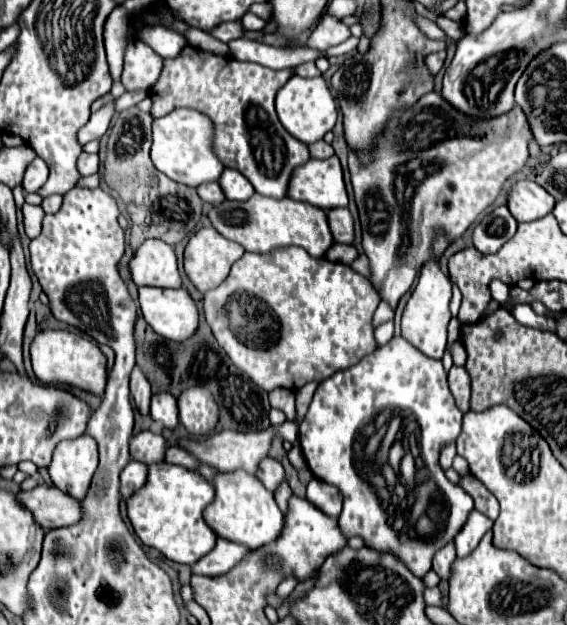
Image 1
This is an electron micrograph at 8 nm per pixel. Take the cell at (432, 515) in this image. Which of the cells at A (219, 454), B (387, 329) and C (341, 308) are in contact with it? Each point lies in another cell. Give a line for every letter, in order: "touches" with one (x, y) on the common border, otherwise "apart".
A: touches (298, 433)
B: touches (386, 342)
C: touches (350, 366)

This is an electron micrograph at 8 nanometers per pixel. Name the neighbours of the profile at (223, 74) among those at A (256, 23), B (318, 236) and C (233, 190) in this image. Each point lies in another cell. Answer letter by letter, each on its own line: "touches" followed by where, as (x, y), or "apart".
A: apart
B: touches (269, 196)
C: touches (243, 176)

